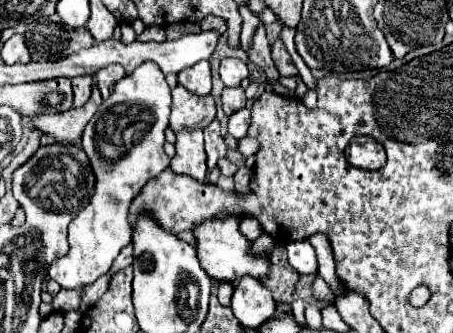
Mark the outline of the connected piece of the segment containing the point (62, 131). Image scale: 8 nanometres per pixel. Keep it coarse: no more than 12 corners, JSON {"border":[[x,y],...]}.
{"border":[[97,85],[83,107],[33,117],[57,141],[79,143],[101,105]]}

